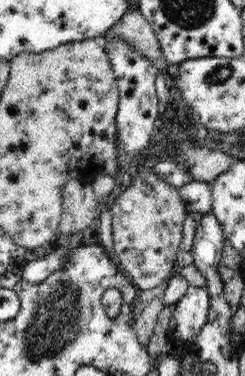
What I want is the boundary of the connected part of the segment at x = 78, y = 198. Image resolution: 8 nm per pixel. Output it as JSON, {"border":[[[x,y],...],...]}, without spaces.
{"border":[[[71,179],[62,190],[63,212],[58,226],[59,234],[73,234],[91,226],[98,217],[98,197],[90,183]]]}

